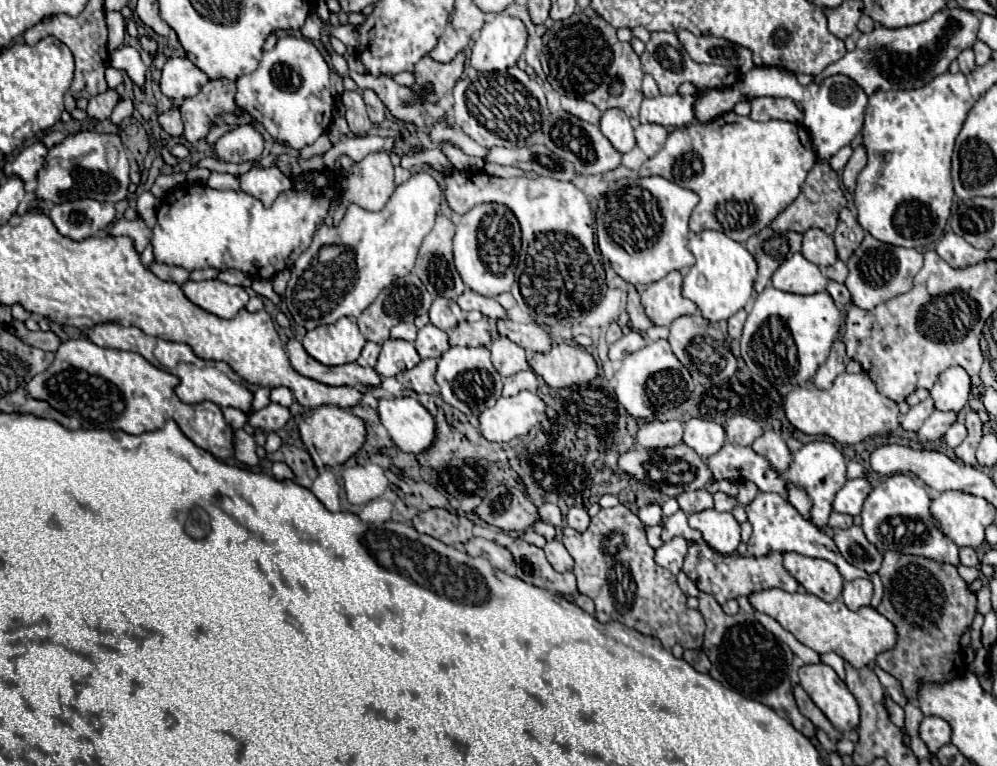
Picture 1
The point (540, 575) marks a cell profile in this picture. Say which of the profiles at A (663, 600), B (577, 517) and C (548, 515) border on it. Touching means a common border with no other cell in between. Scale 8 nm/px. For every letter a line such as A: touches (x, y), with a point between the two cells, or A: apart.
A: touches (576, 581)
B: apart
C: apart

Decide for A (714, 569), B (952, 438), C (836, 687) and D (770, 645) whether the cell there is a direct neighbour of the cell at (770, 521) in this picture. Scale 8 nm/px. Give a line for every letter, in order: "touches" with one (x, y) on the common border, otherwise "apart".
A: touches (765, 555)
B: apart
C: apart
D: apart

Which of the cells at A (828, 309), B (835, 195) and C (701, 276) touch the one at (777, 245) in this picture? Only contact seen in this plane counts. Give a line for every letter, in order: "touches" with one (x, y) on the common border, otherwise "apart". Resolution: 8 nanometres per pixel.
A: touches (763, 289)
B: touches (785, 231)
C: touches (756, 264)

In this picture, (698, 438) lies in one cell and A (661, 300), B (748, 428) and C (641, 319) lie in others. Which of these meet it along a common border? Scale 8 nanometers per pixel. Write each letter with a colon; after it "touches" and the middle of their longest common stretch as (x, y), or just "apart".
A: apart
B: touches (725, 432)
C: apart

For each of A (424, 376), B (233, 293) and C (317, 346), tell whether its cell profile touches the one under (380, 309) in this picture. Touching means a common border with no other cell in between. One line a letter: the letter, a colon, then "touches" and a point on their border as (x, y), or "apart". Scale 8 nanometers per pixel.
A: apart
B: apart
C: touches (360, 331)

